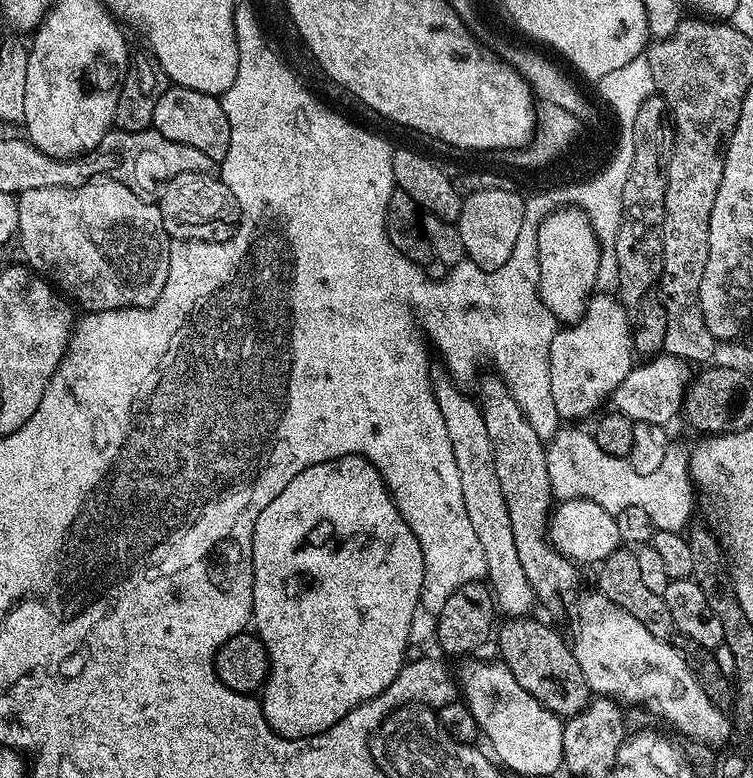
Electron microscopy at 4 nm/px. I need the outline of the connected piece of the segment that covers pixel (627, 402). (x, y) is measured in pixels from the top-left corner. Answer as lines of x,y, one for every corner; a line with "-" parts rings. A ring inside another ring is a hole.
660,354
640,363
637,363
632,372
626,374
626,378
622,378
622,382
612,391
611,407
630,417
633,422
671,425
671,420
676,415
681,415
686,399
686,389
690,383
689,361
680,360
677,356

